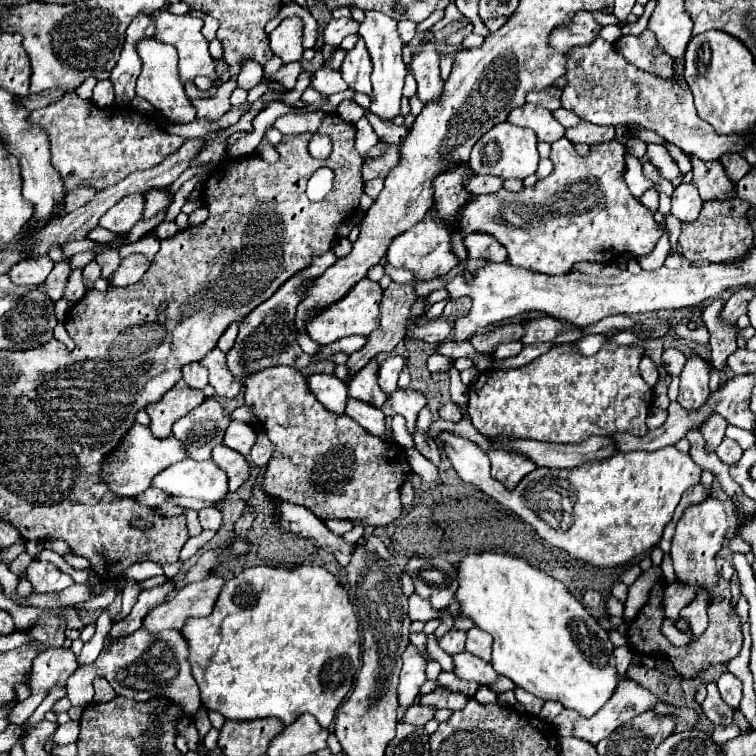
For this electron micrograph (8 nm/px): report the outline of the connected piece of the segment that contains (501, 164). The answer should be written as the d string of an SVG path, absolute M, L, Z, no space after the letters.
M502 122L488 130L472 148L470 154L470 168L476 174L492 174L500 178L520 178L524 180L526 176L534 174L538 168L538 140L534 130L530 128L520 128L510 122Z

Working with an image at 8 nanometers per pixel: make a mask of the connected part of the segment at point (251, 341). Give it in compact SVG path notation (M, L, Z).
M330 250L320 258L314 258L312 264L304 270L300 270L298 274L294 274L294 278L290 278L288 282L284 282L278 292L274 292L274 296L270 296L266 302L262 302L260 306L256 306L242 322L240 322L240 332L236 338L236 344L228 350L226 354L226 364L228 370L232 372L236 382L244 382L244 378L248 374L272 368L272 366L292 366L292 368L304 368L312 362L312 356L308 356L298 340L296 340L296 326L294 326L294 314L296 314L296 306L300 302L302 296L302 284L306 280L318 278L326 268L330 268L336 262L336 254Z

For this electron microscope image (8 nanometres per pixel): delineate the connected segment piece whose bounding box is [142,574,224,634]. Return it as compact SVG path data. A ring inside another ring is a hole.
M210 574L202 582L184 586L168 602L150 610L150 614L144 618L142 628L146 632L154 632L154 634L160 630L166 630L166 628L180 630L186 618L208 616L214 608L214 602L216 602L222 586L224 586L224 580L214 574Z

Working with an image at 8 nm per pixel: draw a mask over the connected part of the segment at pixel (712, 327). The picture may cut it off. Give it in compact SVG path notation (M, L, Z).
M712 300L710 306L706 306L706 310L702 312L704 324L710 332L710 346L712 346L712 354L710 354L710 366L720 374L720 386L724 386L726 382L726 358L732 354L736 346L736 332L738 328L732 324L718 324L718 312L722 310L724 300Z

